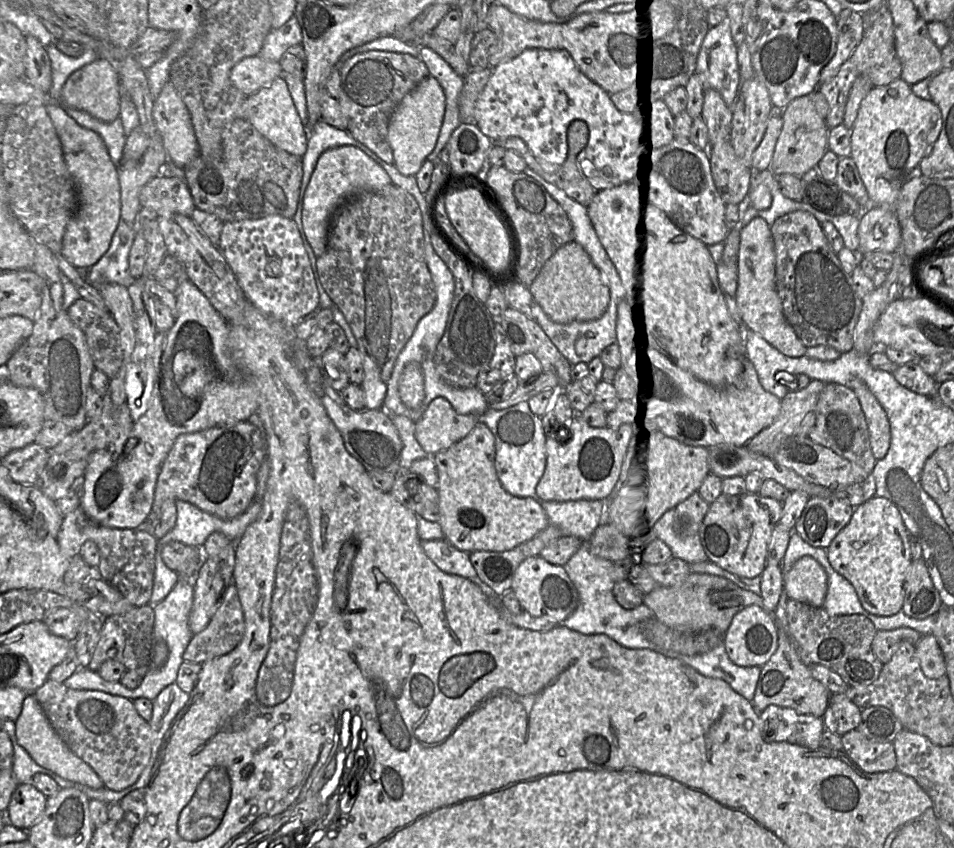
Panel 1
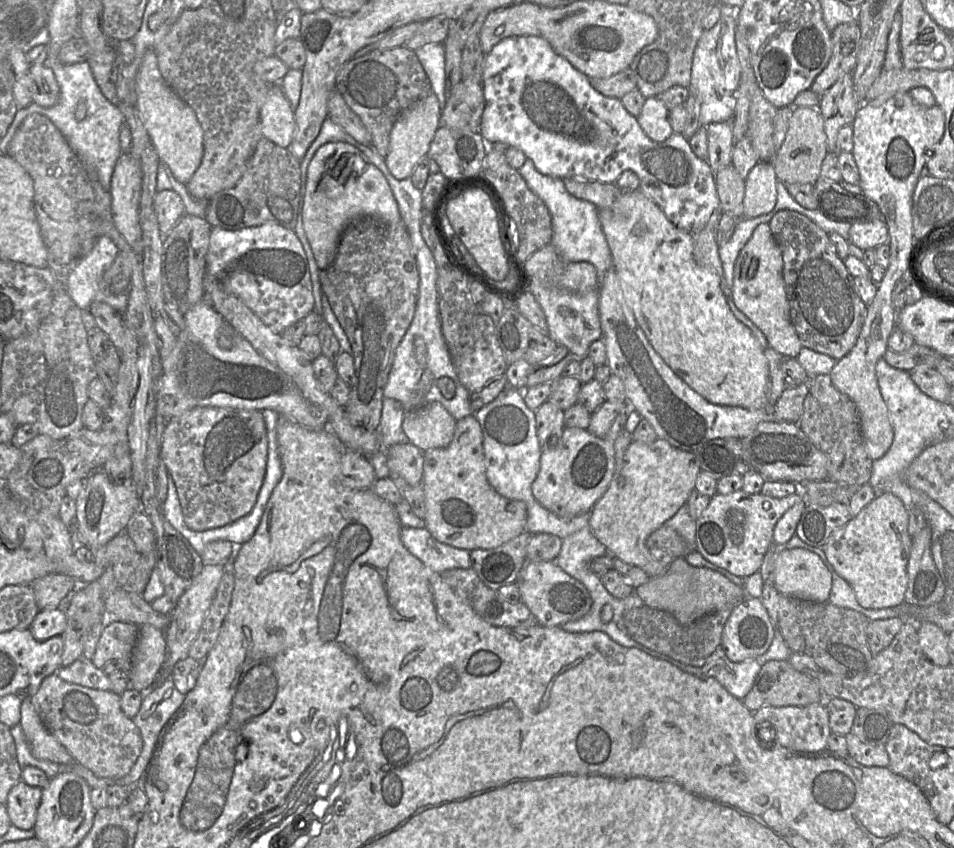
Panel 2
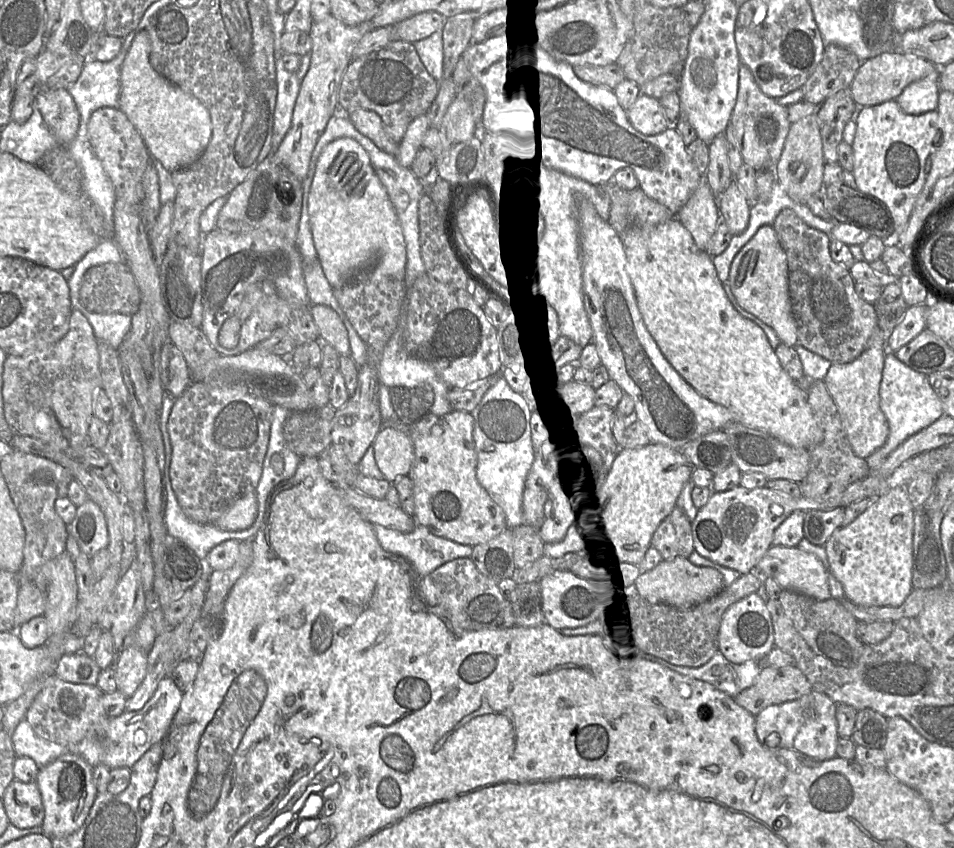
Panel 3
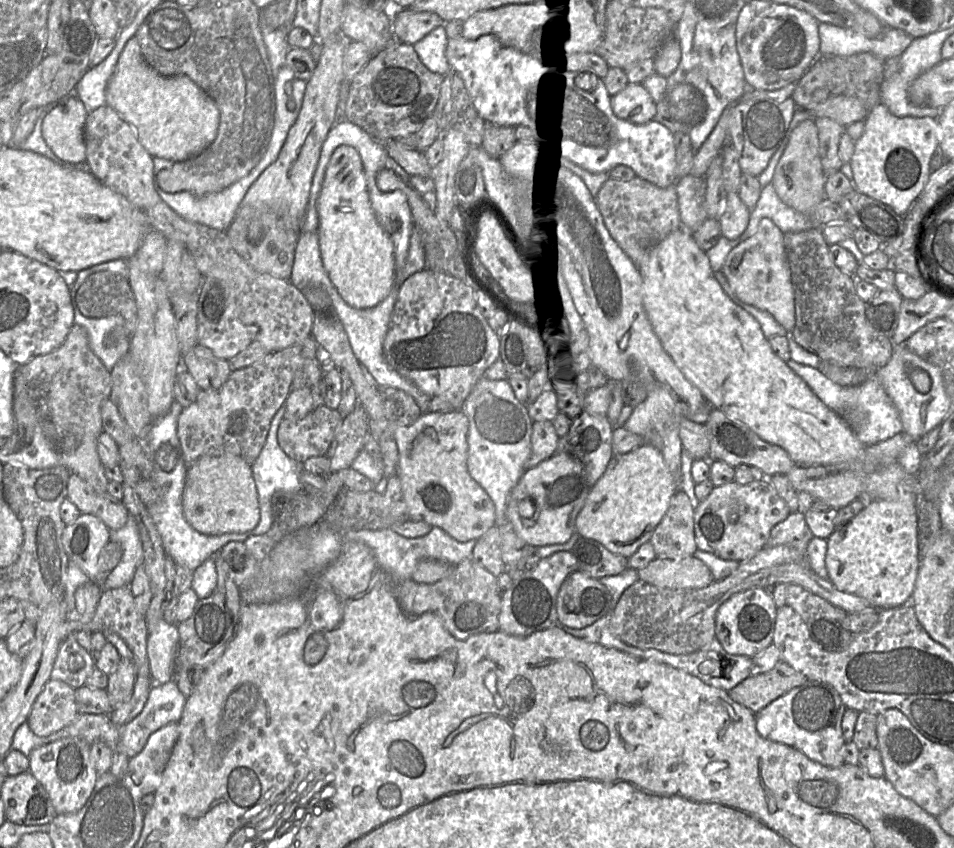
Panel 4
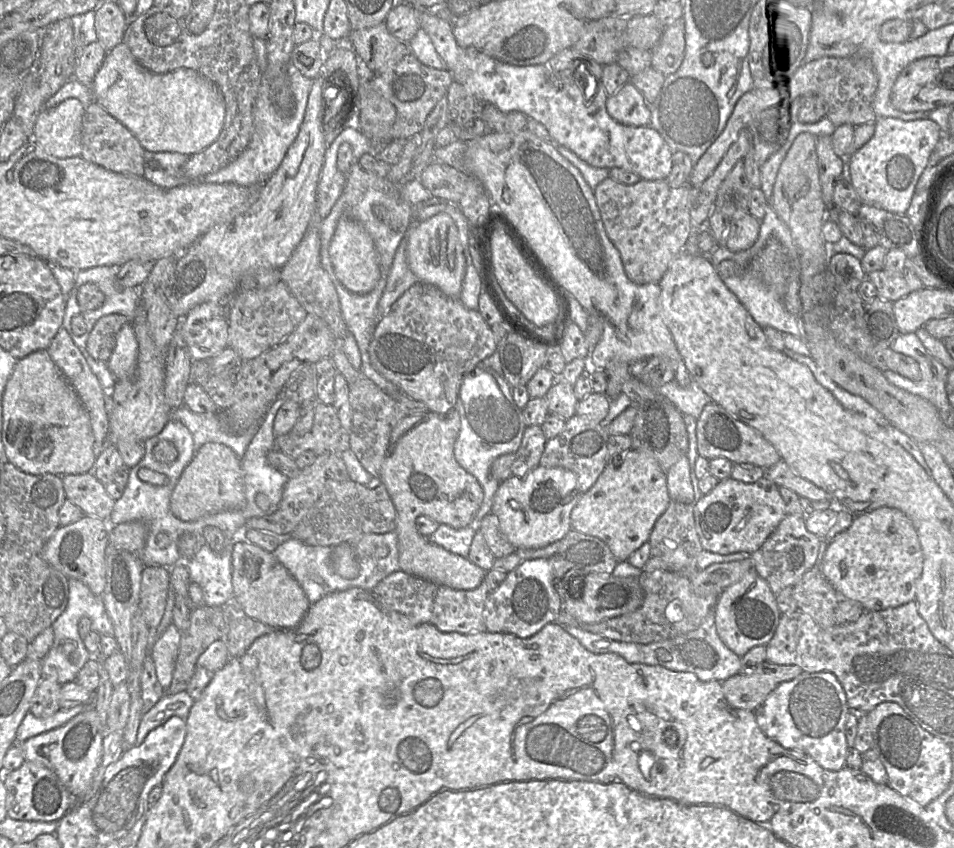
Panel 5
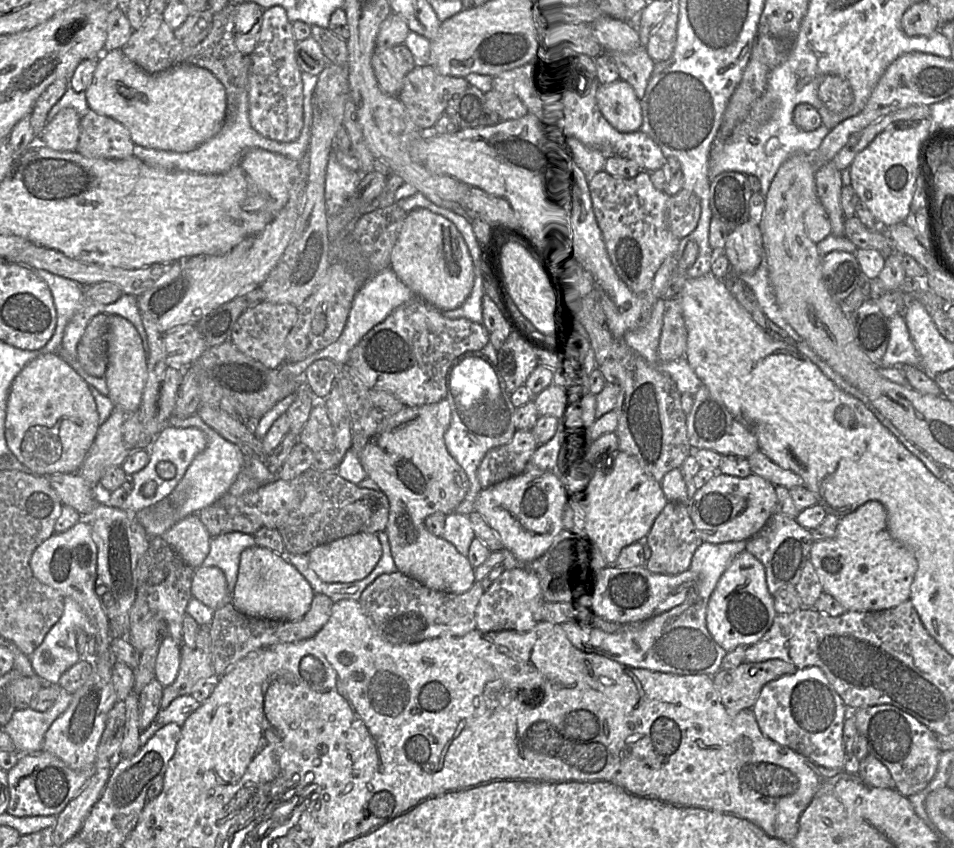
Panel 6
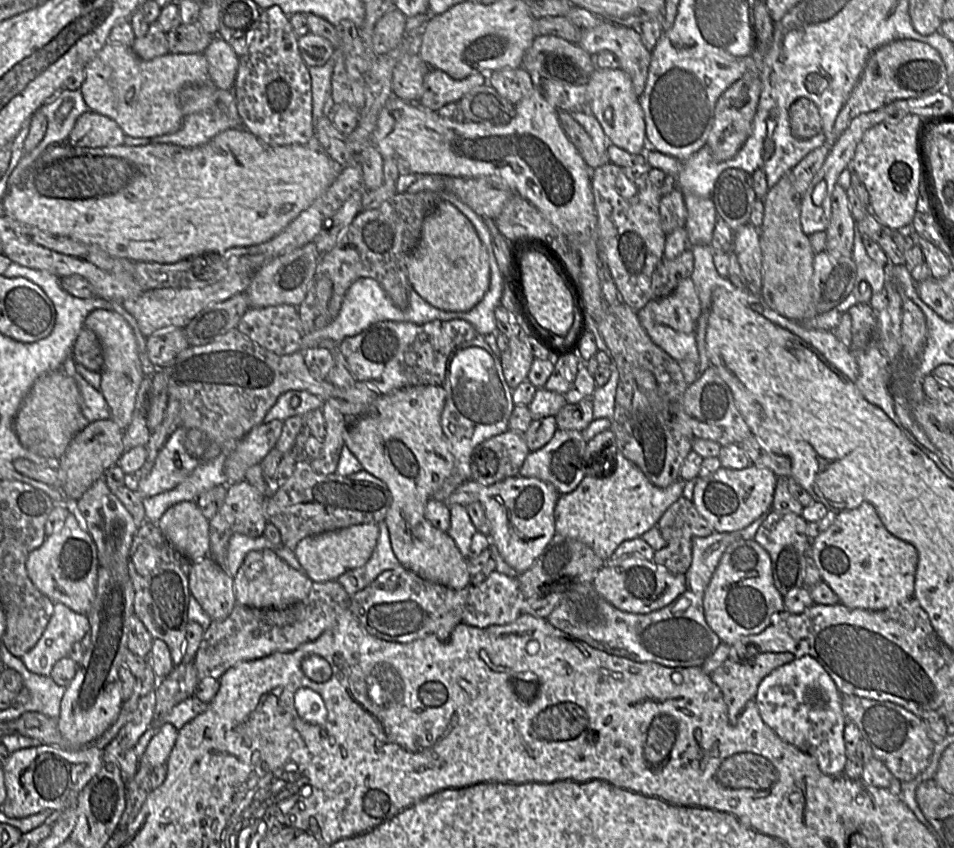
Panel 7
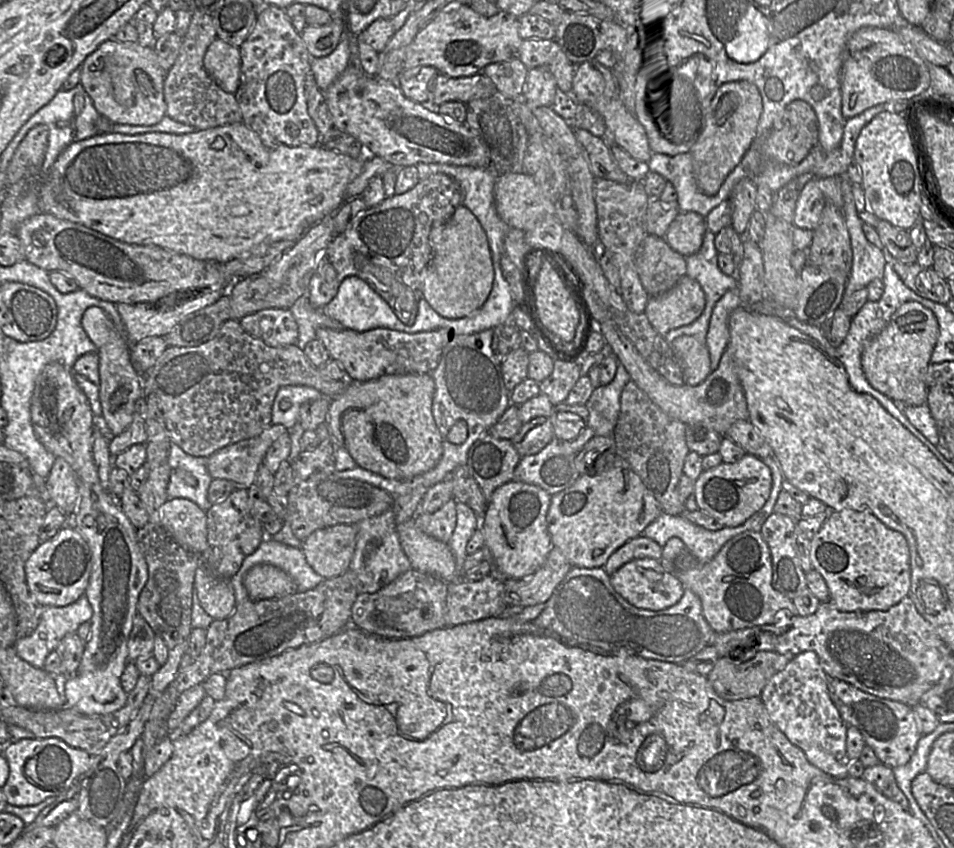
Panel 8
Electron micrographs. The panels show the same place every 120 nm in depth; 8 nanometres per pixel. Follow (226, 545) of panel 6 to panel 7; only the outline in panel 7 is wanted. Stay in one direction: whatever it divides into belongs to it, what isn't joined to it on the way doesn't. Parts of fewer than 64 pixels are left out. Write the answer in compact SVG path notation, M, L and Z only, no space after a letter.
M235 533L231 536L226 556L220 563L222 569L234 578L242 565L245 556L251 551L270 549L275 550L283 545L274 546L264 536L251 538L243 534Z

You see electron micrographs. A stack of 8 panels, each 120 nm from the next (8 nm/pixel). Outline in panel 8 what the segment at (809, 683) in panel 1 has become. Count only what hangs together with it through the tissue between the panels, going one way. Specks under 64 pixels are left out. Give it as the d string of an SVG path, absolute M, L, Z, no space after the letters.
M763 651L745 663L719 658L707 679L724 700L760 697L770 679L784 670L794 657L792 654Z

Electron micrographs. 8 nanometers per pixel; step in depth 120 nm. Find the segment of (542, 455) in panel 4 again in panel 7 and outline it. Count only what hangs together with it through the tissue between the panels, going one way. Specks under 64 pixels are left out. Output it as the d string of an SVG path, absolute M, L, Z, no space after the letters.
M507 430L493 436L473 450L470 459L471 479L489 486L518 476L530 452L524 433Z

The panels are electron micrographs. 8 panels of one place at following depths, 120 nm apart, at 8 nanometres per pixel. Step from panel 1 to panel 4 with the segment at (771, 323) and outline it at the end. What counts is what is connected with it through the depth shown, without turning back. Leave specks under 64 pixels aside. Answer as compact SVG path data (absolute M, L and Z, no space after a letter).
M763 218L757 232L729 252L721 271L742 302L769 312L787 332L792 332L795 298L784 233L769 218Z

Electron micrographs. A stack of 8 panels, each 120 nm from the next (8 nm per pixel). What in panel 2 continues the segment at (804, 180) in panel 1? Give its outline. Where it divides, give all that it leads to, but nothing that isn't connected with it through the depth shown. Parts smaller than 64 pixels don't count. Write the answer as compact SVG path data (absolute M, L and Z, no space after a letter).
M819 177L813 189L818 210L833 221L852 225L883 219L878 205L863 193L859 185Z

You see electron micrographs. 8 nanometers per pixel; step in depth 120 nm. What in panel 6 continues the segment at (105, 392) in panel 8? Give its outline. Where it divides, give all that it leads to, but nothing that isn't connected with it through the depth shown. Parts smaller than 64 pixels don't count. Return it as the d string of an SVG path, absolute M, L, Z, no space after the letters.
M109 315L108 368L105 374L108 397L115 408L137 412L148 376L147 353L132 323L118 315Z

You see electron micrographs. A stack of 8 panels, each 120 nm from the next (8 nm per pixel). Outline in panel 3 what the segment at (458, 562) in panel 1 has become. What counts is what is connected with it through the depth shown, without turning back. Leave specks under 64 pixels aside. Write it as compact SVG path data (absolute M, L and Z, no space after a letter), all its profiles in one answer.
M372 524L372 526L382 548L406 558L420 577L430 574L448 561L471 557L472 555L473 548L471 545L460 544L447 538L436 536L427 527L420 524L417 524L414 530L409 533L403 533L380 524Z

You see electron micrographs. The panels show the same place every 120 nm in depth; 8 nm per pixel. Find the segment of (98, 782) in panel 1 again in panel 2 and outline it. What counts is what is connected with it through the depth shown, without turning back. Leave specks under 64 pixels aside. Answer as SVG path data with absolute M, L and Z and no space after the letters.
M22 698L19 725L25 735L32 755L57 764L74 761L66 748L46 729L29 698Z

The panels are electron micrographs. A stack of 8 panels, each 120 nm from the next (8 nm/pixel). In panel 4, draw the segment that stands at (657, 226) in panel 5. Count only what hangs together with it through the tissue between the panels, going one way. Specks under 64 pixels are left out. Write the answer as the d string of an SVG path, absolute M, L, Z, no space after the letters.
M639 177L628 182L608 178L595 199L611 237L636 266L650 249L682 227L675 185L661 188Z

